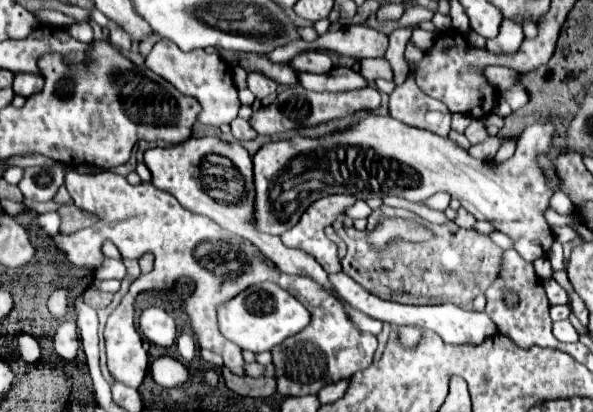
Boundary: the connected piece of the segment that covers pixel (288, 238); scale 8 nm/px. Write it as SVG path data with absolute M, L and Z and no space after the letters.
M332 194L332 196L324 196L324 198L316 200L316 202L310 204L308 210L302 214L300 222L298 222L292 230L288 230L288 232L282 234L284 246L288 246L288 248L298 248L298 250L304 250L306 254L314 256L316 262L318 262L328 274L340 272L342 266L340 266L340 260L338 260L338 256L336 256L336 246L326 238L324 228L330 226L330 224L340 216L340 212L342 212L346 206L352 206L354 202L356 202L356 198L354 198L352 194Z

